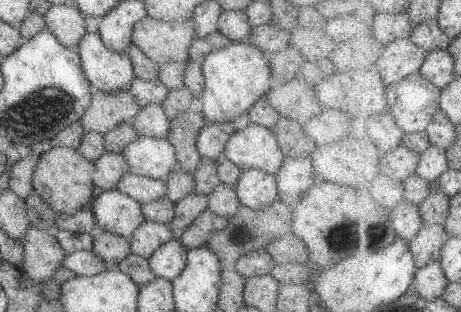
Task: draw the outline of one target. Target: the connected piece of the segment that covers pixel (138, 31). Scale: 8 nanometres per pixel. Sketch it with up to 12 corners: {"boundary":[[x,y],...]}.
{"boundary":[[190,19],[134,25],[131,43],[157,66],[188,59]]}

